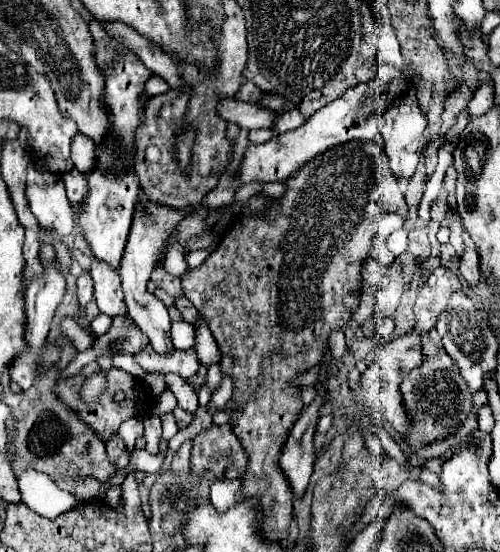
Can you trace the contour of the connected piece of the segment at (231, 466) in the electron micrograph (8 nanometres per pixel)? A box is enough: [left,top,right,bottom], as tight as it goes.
[190,424,248,479]

